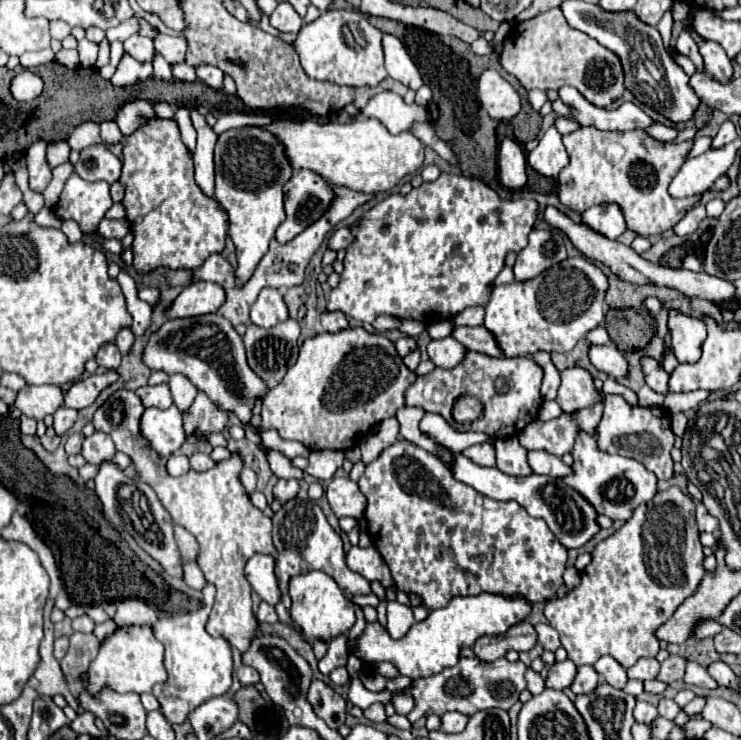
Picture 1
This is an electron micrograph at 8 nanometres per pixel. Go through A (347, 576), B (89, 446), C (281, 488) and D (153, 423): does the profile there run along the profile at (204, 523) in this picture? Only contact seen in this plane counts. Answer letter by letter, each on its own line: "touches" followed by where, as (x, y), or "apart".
A: touches (272, 537)
B: touches (110, 436)
C: apart
D: touches (145, 437)

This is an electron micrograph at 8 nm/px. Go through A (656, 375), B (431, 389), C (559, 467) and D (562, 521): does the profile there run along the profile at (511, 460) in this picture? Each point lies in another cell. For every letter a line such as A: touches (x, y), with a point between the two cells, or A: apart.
A: apart
B: touches (505, 437)
C: touches (528, 462)
D: touches (511, 475)

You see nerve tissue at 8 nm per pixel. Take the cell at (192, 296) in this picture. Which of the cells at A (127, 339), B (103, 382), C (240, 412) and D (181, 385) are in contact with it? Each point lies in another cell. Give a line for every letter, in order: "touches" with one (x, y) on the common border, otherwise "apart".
A: apart
B: apart
C: touches (193, 316)
D: apart

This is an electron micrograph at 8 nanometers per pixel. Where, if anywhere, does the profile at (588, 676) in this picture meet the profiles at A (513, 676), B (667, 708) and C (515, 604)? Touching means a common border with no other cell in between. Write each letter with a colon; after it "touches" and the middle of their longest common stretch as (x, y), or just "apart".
A: apart
B: apart
C: apart

